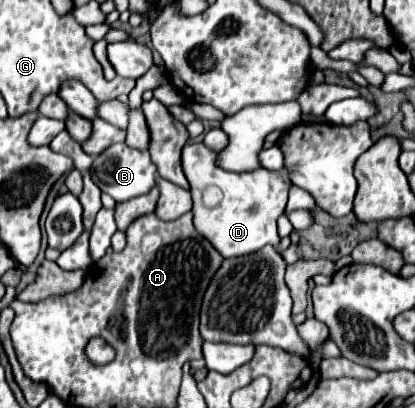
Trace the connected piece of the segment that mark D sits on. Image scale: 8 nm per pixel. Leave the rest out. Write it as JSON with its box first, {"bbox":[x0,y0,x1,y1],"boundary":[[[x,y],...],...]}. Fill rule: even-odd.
{"bbox":[182,143,290,259],"boundary":[[[186,143],[182,149],[182,167],[190,183],[190,193],[194,199],[194,227],[204,235],[224,259],[250,255],[260,251],[264,245],[276,247],[280,243],[276,221],[284,213],[290,191],[288,169],[280,171],[256,169],[248,173],[230,173],[220,169],[216,163],[216,151],[210,151],[204,143]]]}

